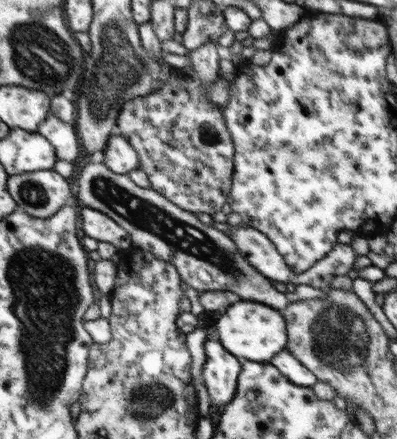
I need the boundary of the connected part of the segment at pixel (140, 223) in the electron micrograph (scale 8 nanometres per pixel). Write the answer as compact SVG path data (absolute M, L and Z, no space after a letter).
M105 163L87 164L81 170L79 192L76 202L80 207L89 207L111 217L129 234L132 247L151 252L153 256L171 262L178 270L185 286L202 292L231 291L243 300L255 300L277 310L283 310L289 300L277 292L273 284L255 272L237 244L227 233L197 219L197 215L172 204L162 194L151 188L141 188L129 175L117 174Z

